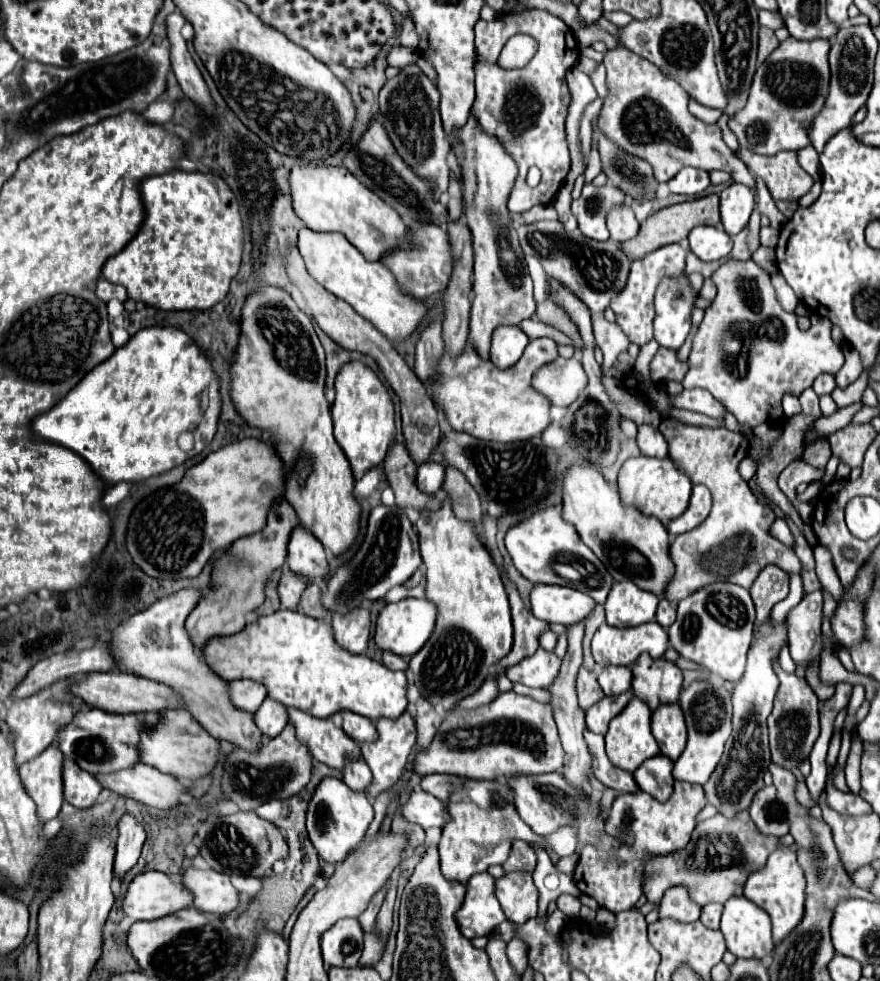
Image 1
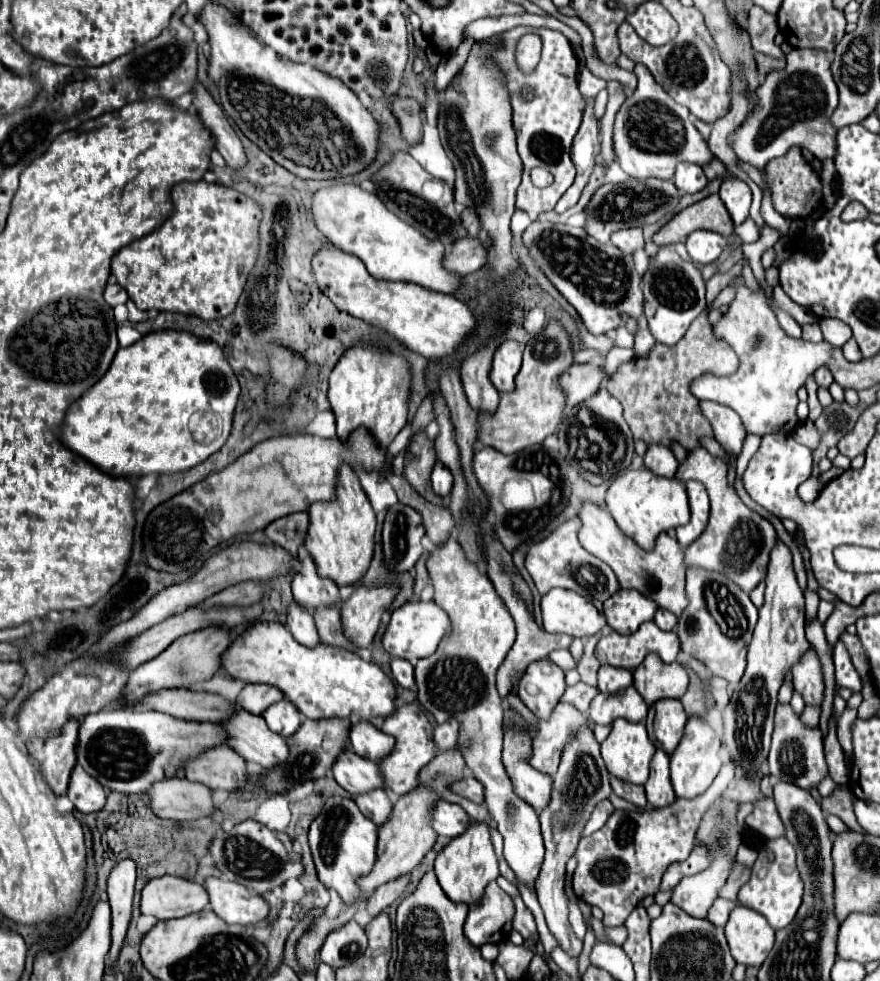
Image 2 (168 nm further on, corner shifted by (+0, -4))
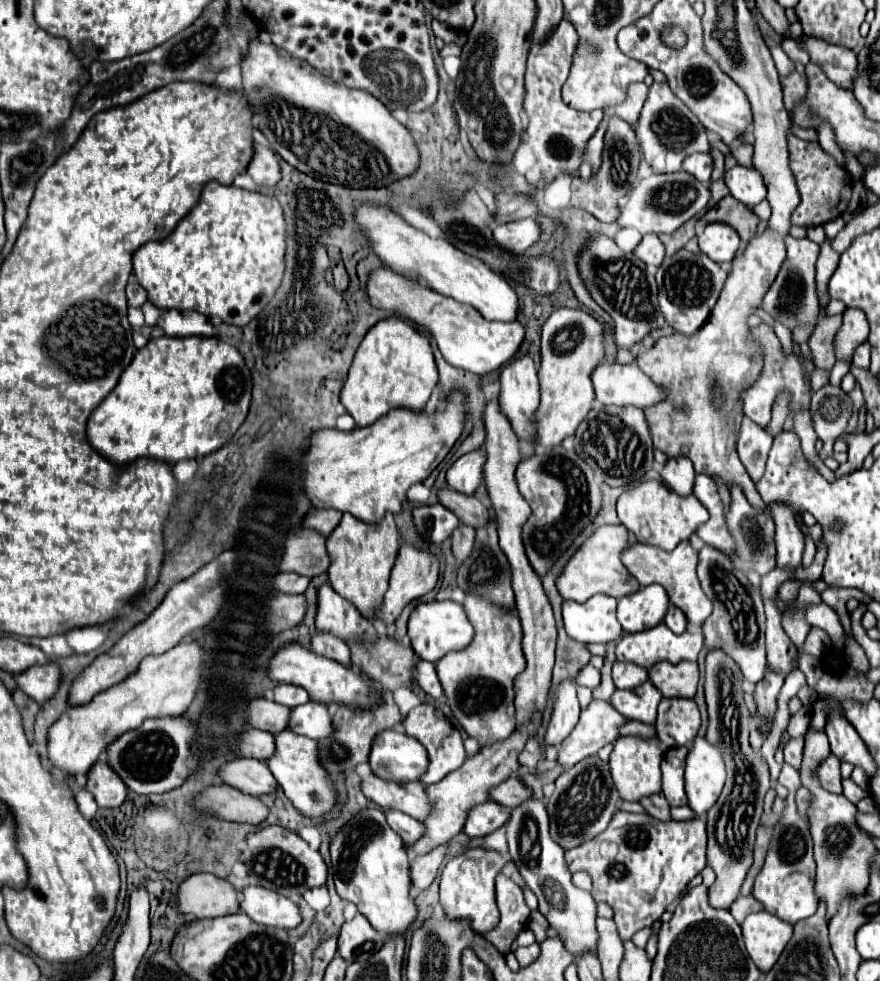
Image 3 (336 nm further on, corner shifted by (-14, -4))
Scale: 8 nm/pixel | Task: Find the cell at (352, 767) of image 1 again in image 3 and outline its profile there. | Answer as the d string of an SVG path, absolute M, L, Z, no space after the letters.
M385 809L385 817L389 827L401 835L401 839L409 845L413 841L417 841L423 835L423 823L413 819L411 815L397 811L397 809Z

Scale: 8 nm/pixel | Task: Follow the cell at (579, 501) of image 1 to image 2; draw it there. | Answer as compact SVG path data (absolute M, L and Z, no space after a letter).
M585 503L585 507L579 513L579 519L583 521L583 527L579 531L581 545L601 561L605 561L617 575L619 585L623 589L637 589L645 597L653 599L659 607L669 609L677 617L685 611L685 605L689 605L685 597L685 563L683 563L683 549L679 543L669 537L667 533L661 533L657 537L655 549L645 551L641 549L631 537L627 537L609 511L605 507L595 507L593 503Z

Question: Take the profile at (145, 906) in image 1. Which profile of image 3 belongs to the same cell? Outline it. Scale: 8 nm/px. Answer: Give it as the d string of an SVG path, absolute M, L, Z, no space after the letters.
M197 873L179 883L177 909L183 915L209 919L237 911L239 899L235 887L211 873Z

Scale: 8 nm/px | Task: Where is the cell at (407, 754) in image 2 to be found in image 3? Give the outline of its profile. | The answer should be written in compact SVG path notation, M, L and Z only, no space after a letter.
M421 703L419 707L415 707L405 719L403 719L403 731L411 737L415 737L429 753L429 765L427 765L427 771L421 775L421 783L423 785L431 785L431 783L437 783L441 781L447 773L455 771L463 761L465 761L465 749L463 749L463 739L461 739L461 733L459 729L455 729L451 725L451 721L435 707L431 705L425 705Z

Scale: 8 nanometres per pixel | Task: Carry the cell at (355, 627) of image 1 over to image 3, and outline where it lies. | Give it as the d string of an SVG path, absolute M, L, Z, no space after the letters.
M403 543L401 549L399 549L399 555L397 555L397 561L395 561L395 565L391 569L389 591L385 593L383 603L375 611L375 619L383 621L385 625L395 623L395 619L401 615L403 607L409 601L413 601L413 599L417 599L417 597L433 591L433 587L437 585L437 579L439 579L439 561L435 557L431 557L429 553L425 553L425 551L419 551L419 549Z

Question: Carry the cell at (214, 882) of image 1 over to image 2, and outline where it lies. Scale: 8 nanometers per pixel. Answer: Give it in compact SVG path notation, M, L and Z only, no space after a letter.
M209 877L205 889L211 899L211 909L227 923L251 925L269 917L269 903L241 883Z

